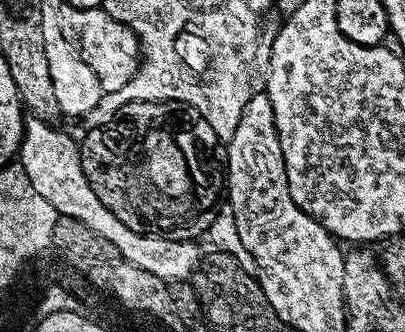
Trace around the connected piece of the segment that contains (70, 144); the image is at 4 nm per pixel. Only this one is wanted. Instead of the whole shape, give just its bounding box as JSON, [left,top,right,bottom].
[18,116,202,280]

